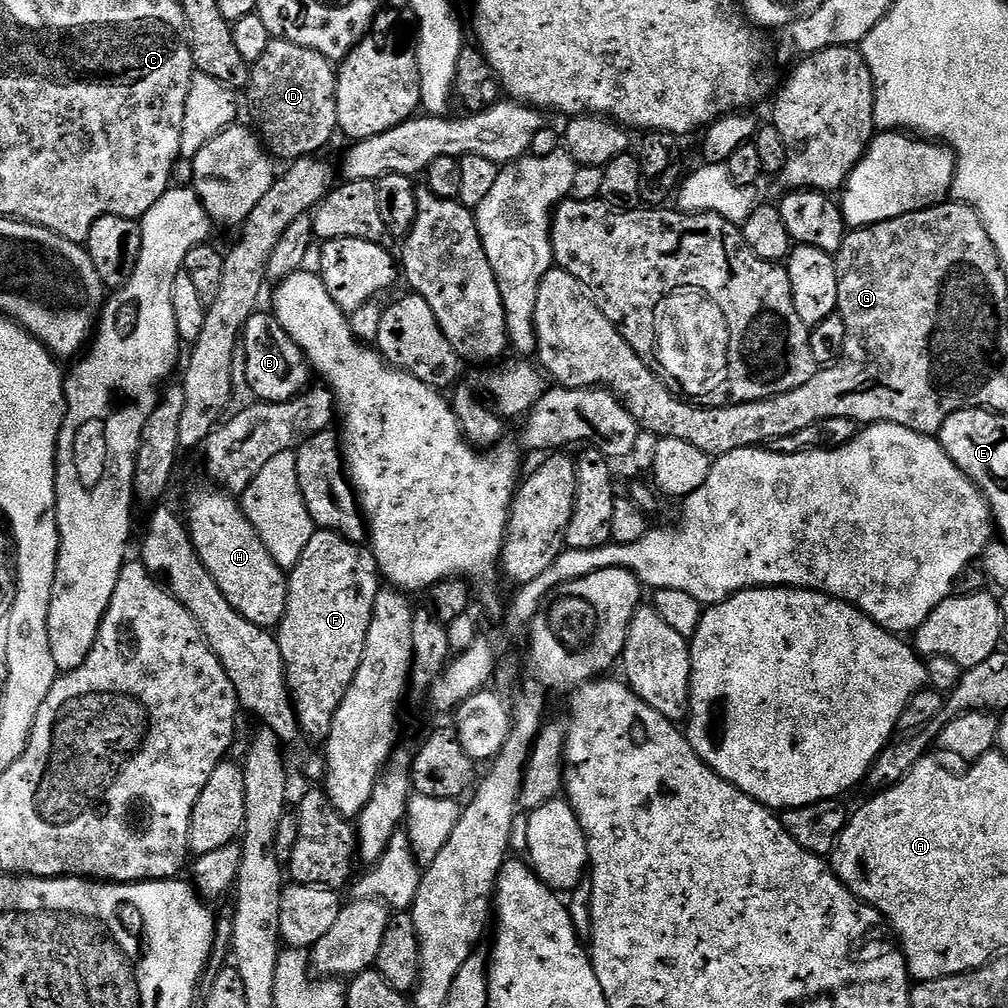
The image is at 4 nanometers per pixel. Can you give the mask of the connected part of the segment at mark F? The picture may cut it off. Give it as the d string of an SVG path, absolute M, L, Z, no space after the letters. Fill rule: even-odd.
M317 530L310 538L302 558L294 561L293 572L287 573L288 597L286 614L281 618L275 633L282 650L284 673L288 679L288 695L296 709L301 733L312 740L327 741L334 714L362 662L362 650L366 646L366 634L370 630L376 596L382 587L382 577L372 557L371 547L355 544L336 532Z

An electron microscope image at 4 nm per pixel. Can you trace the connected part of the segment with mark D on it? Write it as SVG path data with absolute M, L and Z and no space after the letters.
M275 38L262 58L250 65L246 95L251 123L277 161L313 157L331 142L332 135L337 135L336 74L333 61L318 54L318 50L306 50L306 46Z

